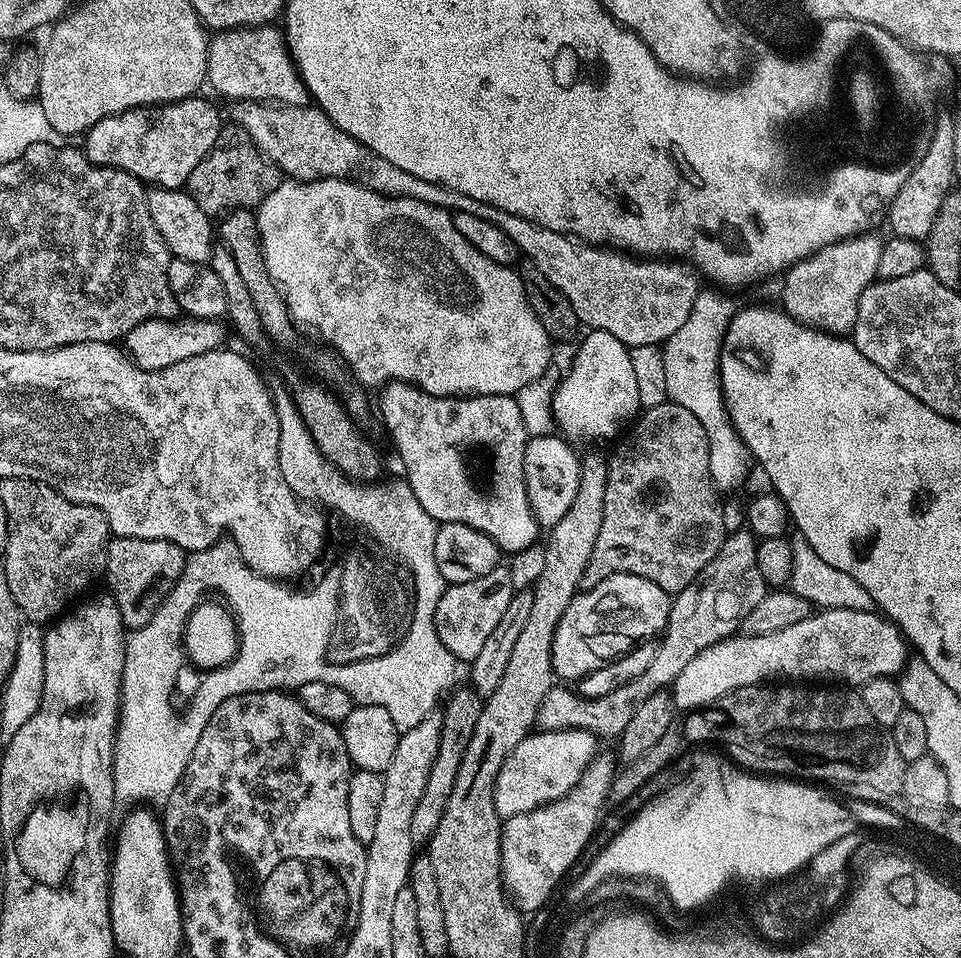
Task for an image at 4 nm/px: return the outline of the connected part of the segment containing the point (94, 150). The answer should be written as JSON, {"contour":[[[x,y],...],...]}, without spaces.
{"contour":[[[197,94],[187,96],[185,100],[179,100],[173,104],[161,104],[159,106],[149,106],[146,108],[132,108],[129,112],[119,112],[113,116],[102,118],[102,122],[98,122],[92,128],[88,129],[83,137],[82,151],[92,164],[98,165],[100,168],[117,168],[123,172],[129,172],[135,176],[137,180],[152,188],[178,188],[183,189],[188,183],[190,174],[194,174],[194,166],[198,166],[198,162],[202,162],[202,158],[206,158],[206,154],[210,154],[210,146],[214,146],[214,138],[218,138],[222,127],[222,119],[220,120],[220,112],[208,100],[203,100],[203,95]]]}

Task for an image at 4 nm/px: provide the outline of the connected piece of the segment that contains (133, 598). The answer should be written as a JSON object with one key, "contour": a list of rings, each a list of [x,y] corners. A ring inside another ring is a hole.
{"contour":[[[118,536],[109,539],[108,561],[104,567],[106,581],[108,580],[107,591],[116,600],[125,629],[145,628],[152,621],[158,604],[157,601],[144,600],[144,595],[155,584],[161,590],[173,585],[183,572],[185,559],[185,549],[171,544],[168,540],[151,540],[133,536]]]}

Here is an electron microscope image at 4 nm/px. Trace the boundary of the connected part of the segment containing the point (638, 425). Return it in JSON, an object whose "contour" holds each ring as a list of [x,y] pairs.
{"contour":[[[671,402],[656,404],[631,425],[632,433],[607,457],[606,502],[602,506],[602,527],[594,554],[586,562],[581,589],[598,586],[614,574],[634,574],[662,586],[669,594],[686,590],[700,571],[718,554],[726,535],[721,493],[711,480],[706,433],[698,419],[685,407]]]}

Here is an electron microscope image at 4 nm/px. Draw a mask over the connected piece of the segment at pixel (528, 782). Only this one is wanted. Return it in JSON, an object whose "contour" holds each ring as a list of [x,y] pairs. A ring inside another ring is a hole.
{"contour":[[[567,728],[553,732],[533,731],[514,746],[512,753],[502,762],[494,782],[494,806],[501,818],[526,814],[543,804],[553,804],[578,782],[598,754],[597,737],[586,730]]]}

